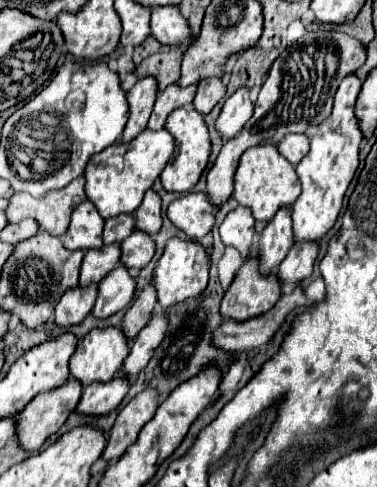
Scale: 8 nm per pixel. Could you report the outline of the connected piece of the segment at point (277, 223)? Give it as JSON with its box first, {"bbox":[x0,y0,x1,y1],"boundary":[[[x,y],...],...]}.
{"bbox":[257,207,293,275],"boundary":[[[283,207],[273,217],[273,221],[267,223],[267,227],[261,233],[259,251],[257,251],[259,273],[271,275],[281,265],[281,261],[285,259],[291,245],[293,245],[291,215],[289,215],[289,209]]]}

